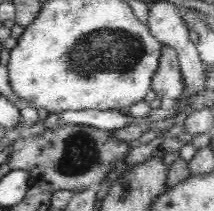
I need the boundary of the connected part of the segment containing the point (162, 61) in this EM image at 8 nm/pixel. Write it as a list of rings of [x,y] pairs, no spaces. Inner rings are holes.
[[[163,45],[162,55],[159,56],[159,66],[151,78],[151,89],[158,98],[170,97],[180,99],[185,94],[185,84],[180,70],[176,49]]]

